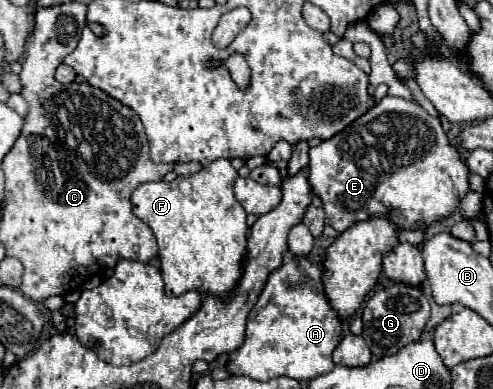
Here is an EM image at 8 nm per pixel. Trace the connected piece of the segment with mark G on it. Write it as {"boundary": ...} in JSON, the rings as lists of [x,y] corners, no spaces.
{"boundary":[[[397,283],[393,287],[377,291],[363,309],[363,339],[371,349],[373,357],[389,357],[399,353],[403,345],[419,341],[421,331],[429,319],[429,301],[419,287]]]}

